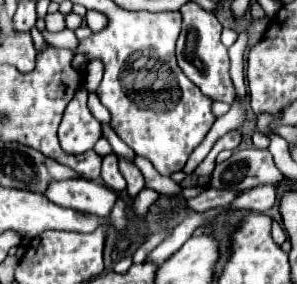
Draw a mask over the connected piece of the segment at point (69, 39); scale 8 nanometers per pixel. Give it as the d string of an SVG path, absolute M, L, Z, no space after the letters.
M65 29L61 33L47 33L47 31L43 31L43 35L45 35L47 43L53 45L53 47L63 47L63 49L75 51L77 45L79 45L79 39L75 37L75 33L71 29Z

